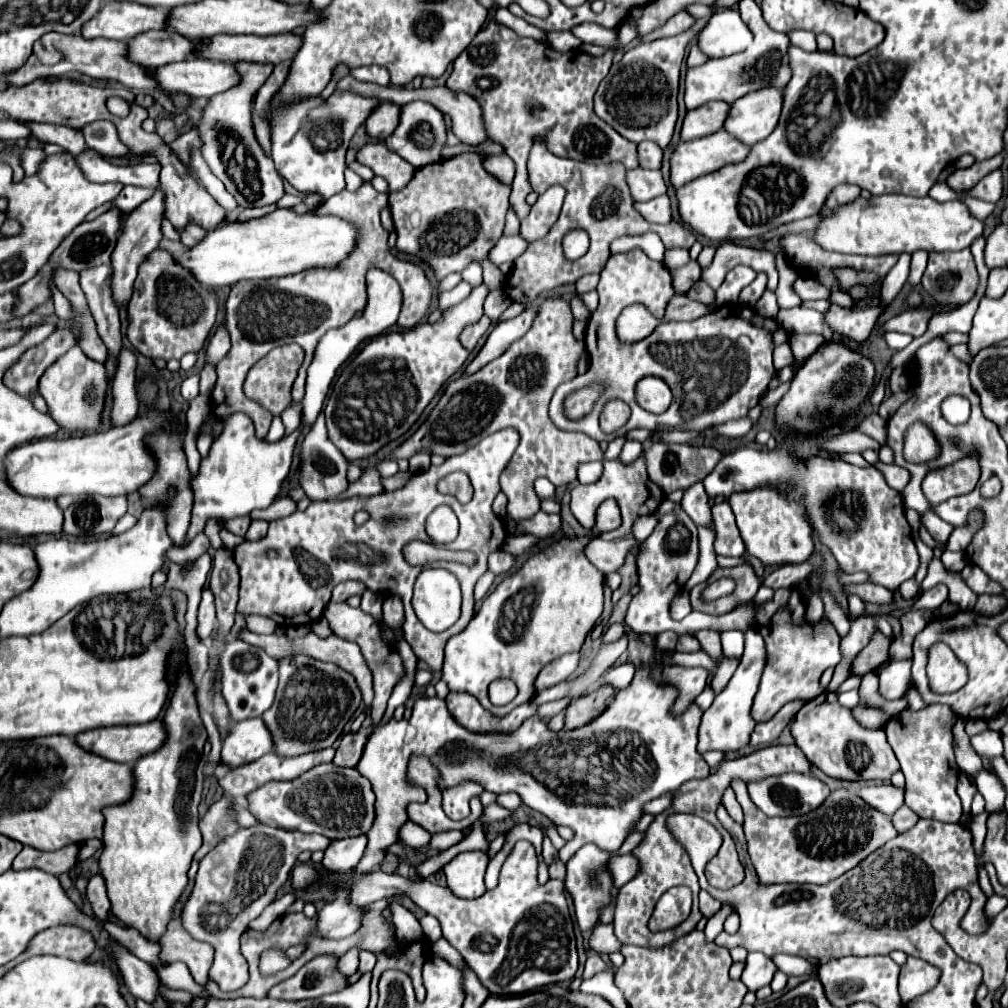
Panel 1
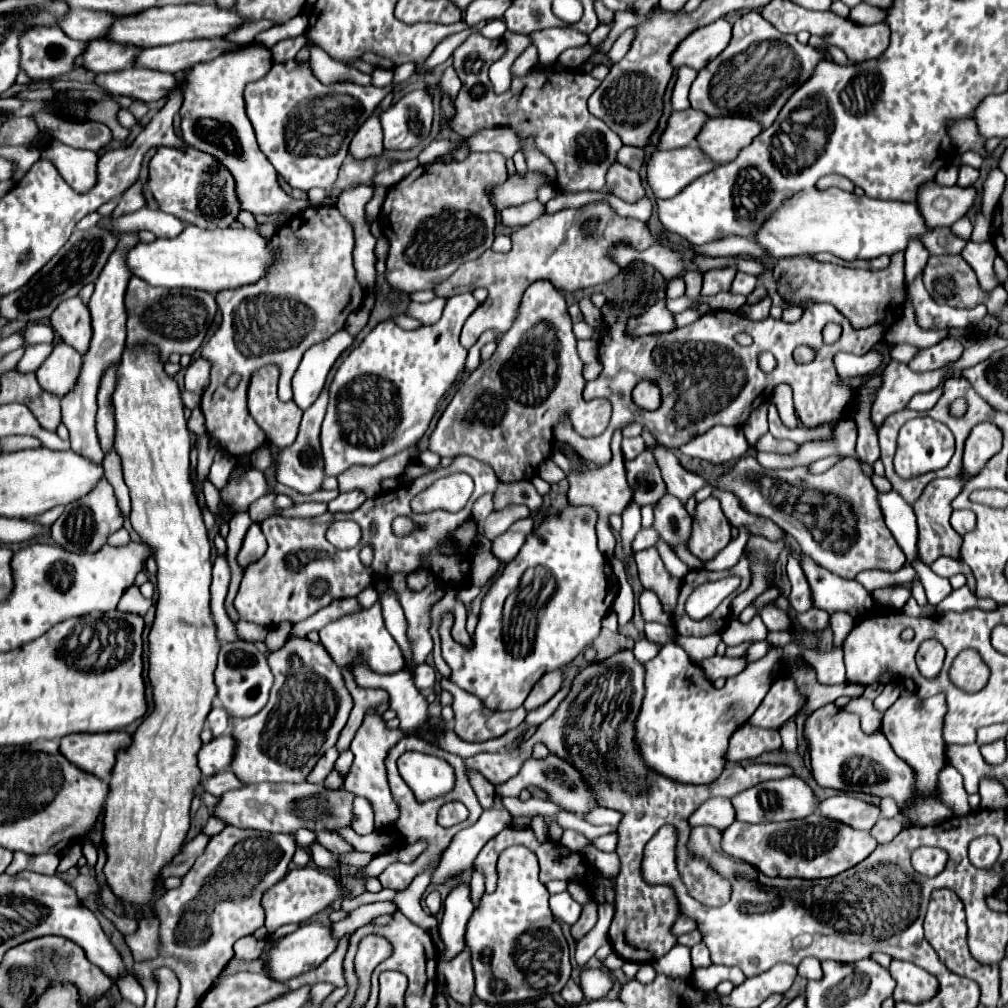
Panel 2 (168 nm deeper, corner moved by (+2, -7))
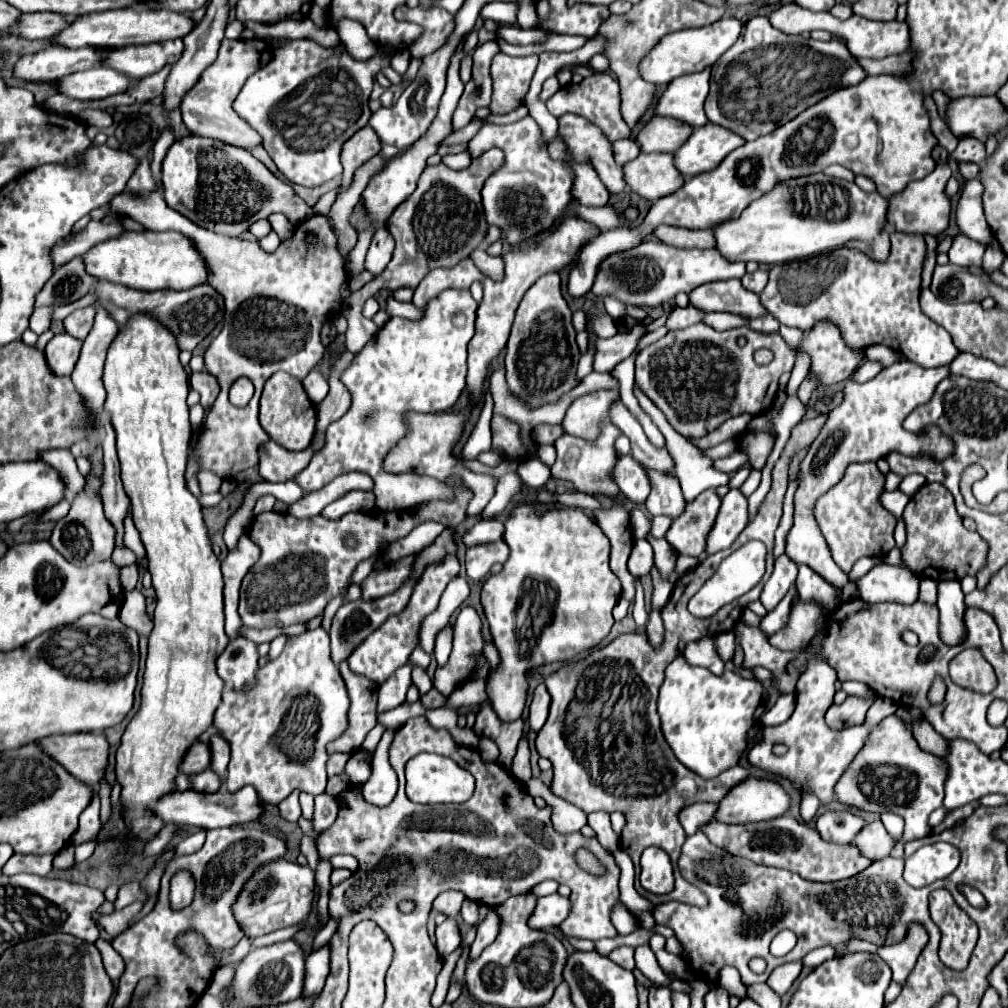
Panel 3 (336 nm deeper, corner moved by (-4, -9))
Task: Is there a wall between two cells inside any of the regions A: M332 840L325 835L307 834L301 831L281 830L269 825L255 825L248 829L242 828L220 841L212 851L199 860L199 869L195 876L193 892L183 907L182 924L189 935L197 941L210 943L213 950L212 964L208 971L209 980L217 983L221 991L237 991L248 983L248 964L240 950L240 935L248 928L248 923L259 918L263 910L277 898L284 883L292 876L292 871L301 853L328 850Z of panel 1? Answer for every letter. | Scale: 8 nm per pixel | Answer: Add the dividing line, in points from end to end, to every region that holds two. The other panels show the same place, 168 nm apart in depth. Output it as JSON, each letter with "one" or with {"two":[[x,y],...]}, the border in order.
{"A":"one"}

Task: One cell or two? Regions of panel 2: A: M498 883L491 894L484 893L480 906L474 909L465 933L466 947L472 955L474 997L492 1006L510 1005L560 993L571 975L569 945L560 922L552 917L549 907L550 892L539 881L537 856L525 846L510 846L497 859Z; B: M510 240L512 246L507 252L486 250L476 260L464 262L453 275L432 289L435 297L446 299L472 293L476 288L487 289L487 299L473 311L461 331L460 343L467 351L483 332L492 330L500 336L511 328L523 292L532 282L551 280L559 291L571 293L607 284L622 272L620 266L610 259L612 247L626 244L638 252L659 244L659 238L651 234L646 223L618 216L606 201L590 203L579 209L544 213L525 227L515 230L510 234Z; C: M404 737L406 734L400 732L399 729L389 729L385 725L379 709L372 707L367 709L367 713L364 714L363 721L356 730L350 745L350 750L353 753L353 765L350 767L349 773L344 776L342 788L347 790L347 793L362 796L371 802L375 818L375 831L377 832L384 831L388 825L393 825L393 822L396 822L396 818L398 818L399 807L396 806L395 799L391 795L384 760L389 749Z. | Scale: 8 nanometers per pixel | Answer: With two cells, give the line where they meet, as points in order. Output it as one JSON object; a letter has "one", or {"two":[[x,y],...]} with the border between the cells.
{"A":"one","B":"one","C":"one"}

